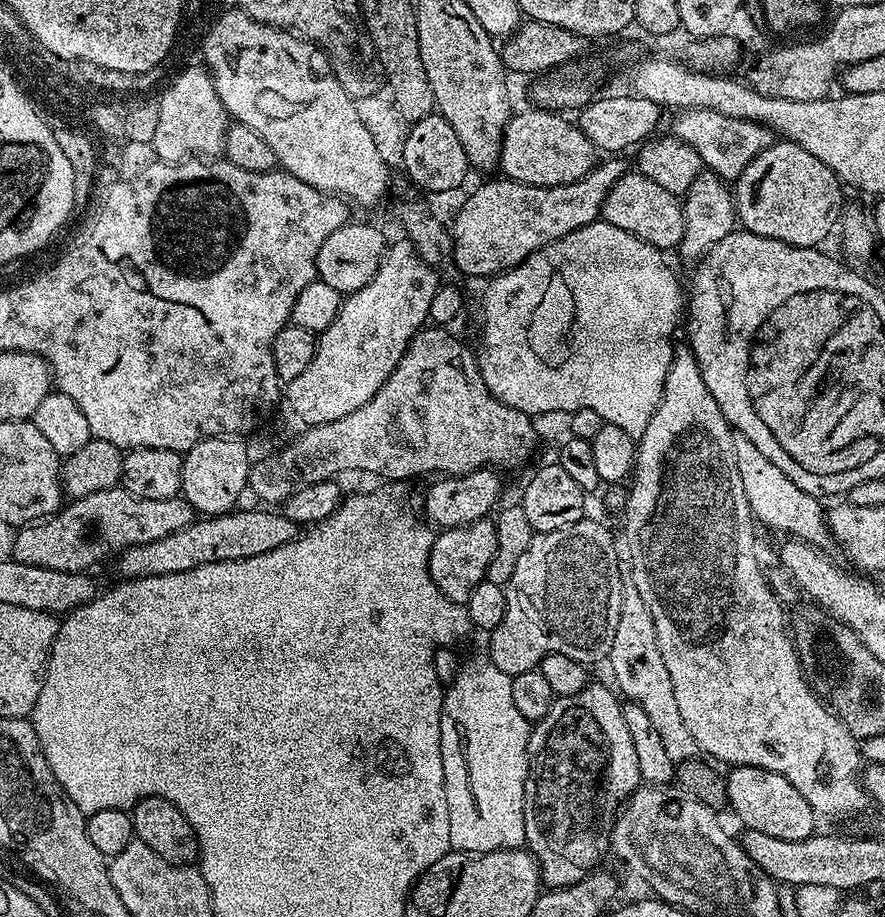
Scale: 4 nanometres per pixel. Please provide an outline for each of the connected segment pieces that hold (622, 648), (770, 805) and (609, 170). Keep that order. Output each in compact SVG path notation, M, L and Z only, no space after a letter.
M631 574L624 576L622 618L618 618L618 631L614 634L614 646L610 650L607 663L612 664L612 676L616 679L615 687L619 695L625 701L642 706L642 710L646 710L650 723L657 728L658 735L662 737L667 756L674 762L697 759L701 750L698 742L694 742L694 734L690 734L686 722L682 722L678 701L674 698L674 682L670 682L666 662L662 662L662 650L658 650L654 618L650 618L650 610L646 602L642 602L642 594L638 594L638 586L634 586Z
M736 766L727 773L726 779L731 811L736 811L745 829L753 828L762 834L790 842L805 840L817 831L817 813L813 812L810 802L806 802L806 798L802 798L802 794L798 794L798 790L794 790L786 778L782 778L782 774L774 774L756 766Z
M601 159L590 174L566 186L543 188L507 178L478 185L457 210L456 228L451 229L455 267L468 276L499 276L550 241L566 238L566 234L601 219L610 190L626 173L626 166L620 160L623 159Z

